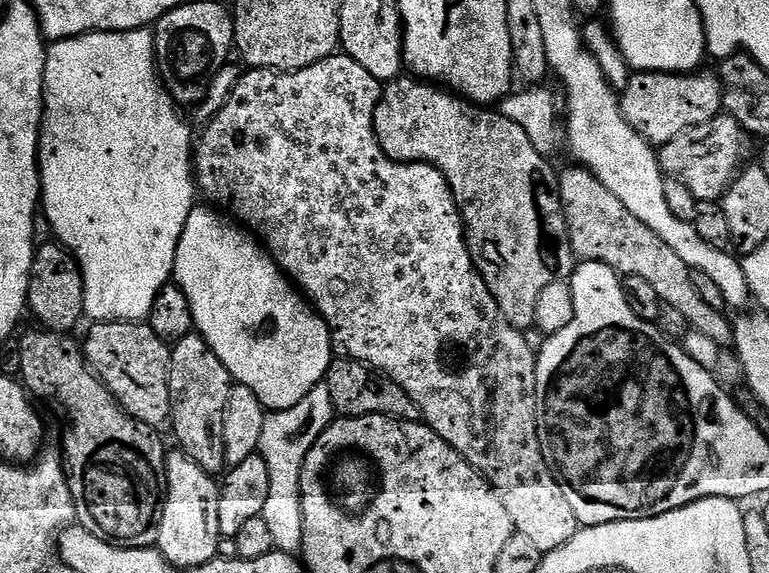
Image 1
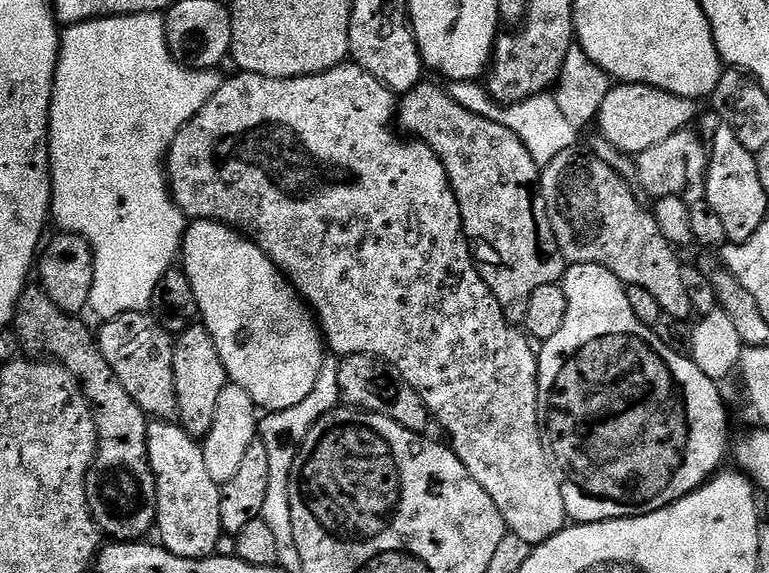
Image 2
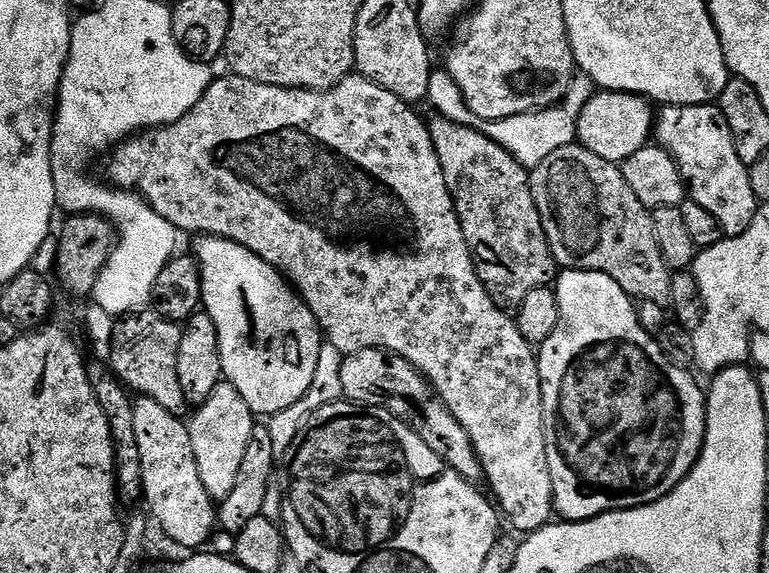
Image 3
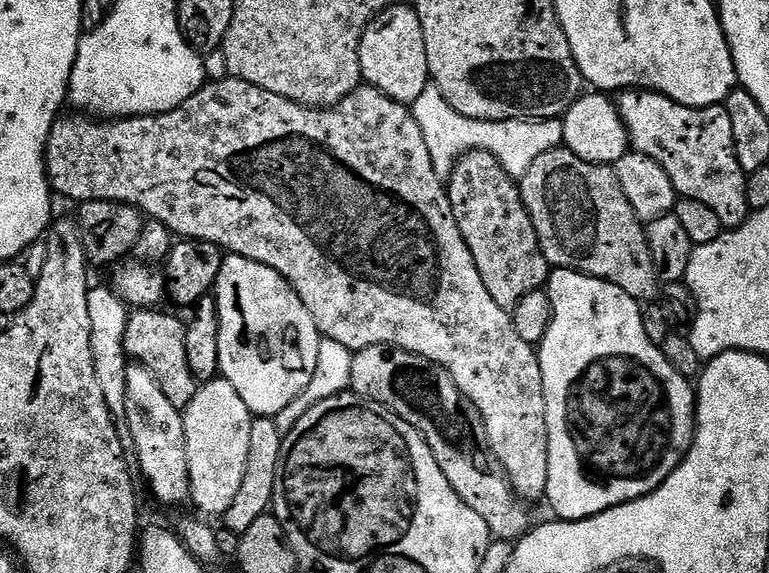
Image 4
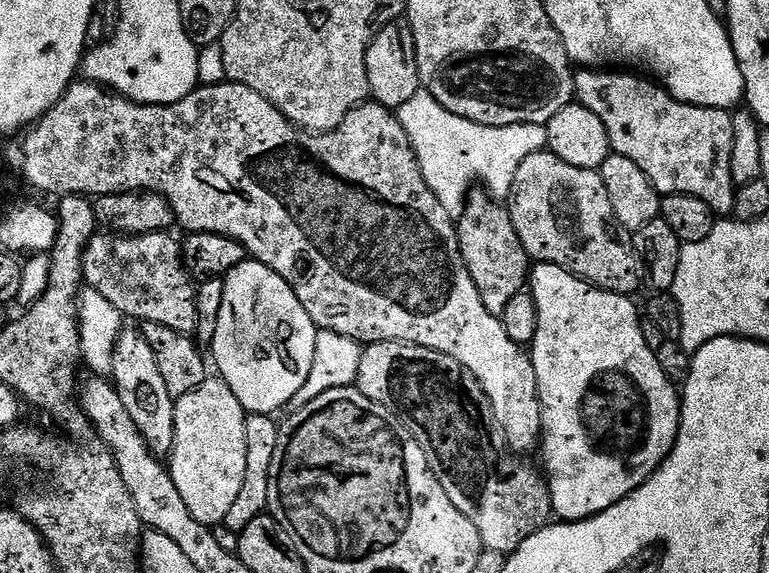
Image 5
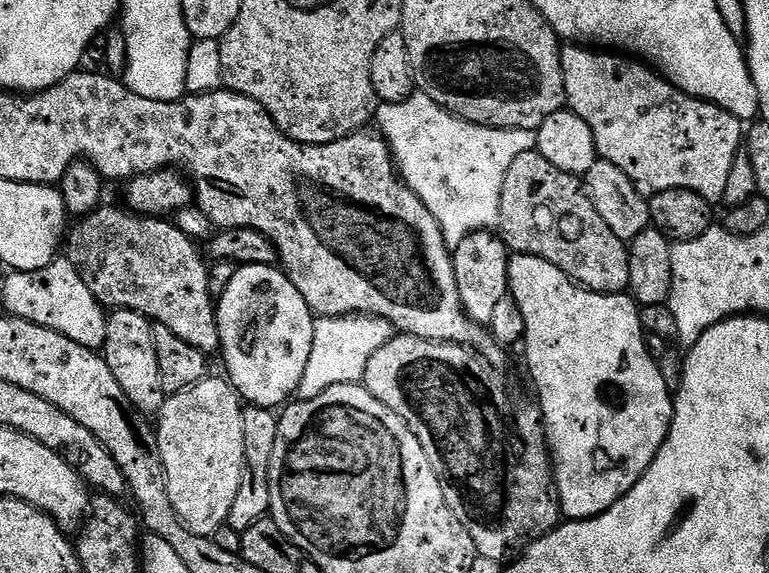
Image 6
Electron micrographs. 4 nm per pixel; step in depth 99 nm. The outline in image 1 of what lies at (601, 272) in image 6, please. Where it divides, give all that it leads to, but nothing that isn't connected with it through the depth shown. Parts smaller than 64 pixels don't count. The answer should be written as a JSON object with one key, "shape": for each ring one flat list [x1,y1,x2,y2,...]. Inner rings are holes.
{"shape":[[583,166,575,167,568,168,565,172,561,171,558,179,560,201,564,203,564,213,568,223,568,237,577,257,581,261,602,262,619,272,621,277,646,278,646,282,650,282,650,286,654,286,658,298,677,309,686,318,686,322,692,330,710,338,715,344,731,345,734,340,733,321,731,319,728,321,729,317,725,313,712,309,702,299,702,294,698,294,692,281,694,273,691,268,686,266,686,262,682,262,682,258,678,258,678,254,674,254,674,250,670,250,670,246,666,246,666,242,662,242,662,238,658,238,658,234,654,234,654,230,650,230,650,226,638,222,638,218,634,218,634,214,630,214,630,210,626,210,626,206,622,206,622,202,618,202,618,198,614,198,614,194,610,194,610,190,606,190,606,186,602,186,602,182,598,182,598,178,593,172,589,172]]}

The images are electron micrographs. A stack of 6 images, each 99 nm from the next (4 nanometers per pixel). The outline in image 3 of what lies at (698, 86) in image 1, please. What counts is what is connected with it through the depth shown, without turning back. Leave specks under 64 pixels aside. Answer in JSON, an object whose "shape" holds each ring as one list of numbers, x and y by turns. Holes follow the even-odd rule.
{"shape":[[597,91,586,102,584,109,576,117,576,139,590,154,598,154,598,158,606,158,606,162,623,165,638,150,649,147,654,136,654,108,649,101,642,96,635,96,629,92]]}

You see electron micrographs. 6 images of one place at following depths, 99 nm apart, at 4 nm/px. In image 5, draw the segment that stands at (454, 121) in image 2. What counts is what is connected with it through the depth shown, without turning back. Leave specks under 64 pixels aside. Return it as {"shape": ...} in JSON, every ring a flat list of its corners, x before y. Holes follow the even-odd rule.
{"shape":[[469,191,464,209,458,213,456,233,466,270,470,270,470,278,474,278,478,294,482,294,482,303,492,316,499,317,514,294,525,291,530,280,530,258,518,238,518,230,514,230,507,207,487,191,476,191]]}

